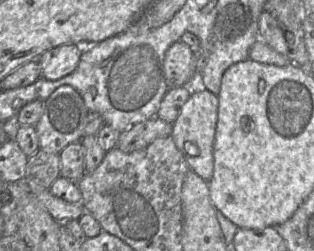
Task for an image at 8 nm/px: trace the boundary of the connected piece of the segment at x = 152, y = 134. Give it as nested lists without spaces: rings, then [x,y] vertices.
[[[155,116],[122,131],[116,147],[130,153],[146,148],[158,138],[169,137],[171,133],[172,124]]]

